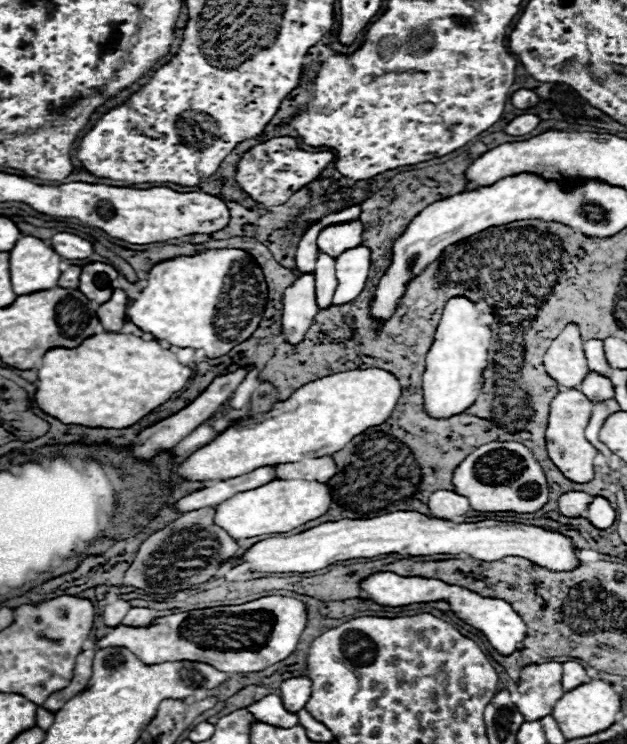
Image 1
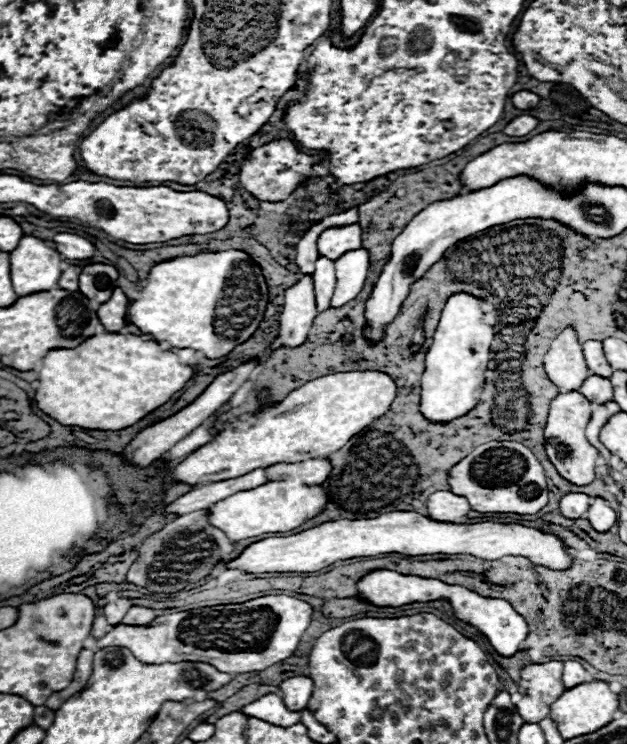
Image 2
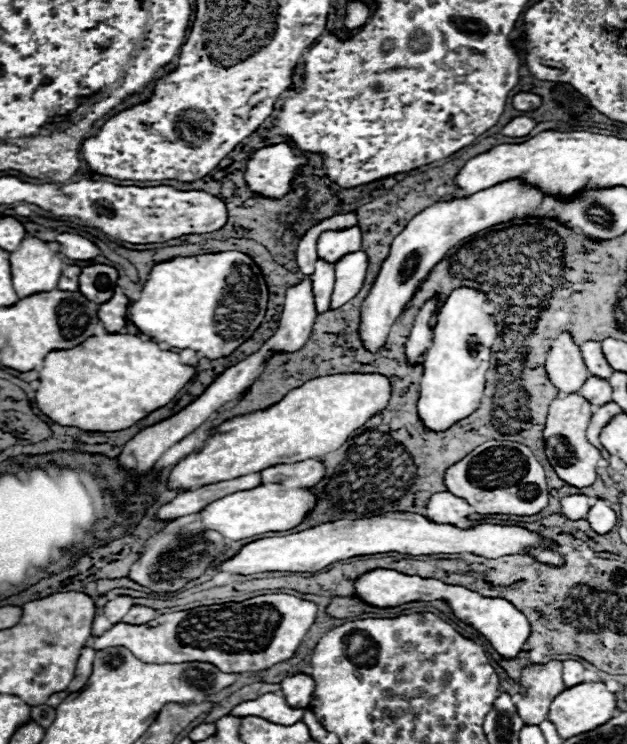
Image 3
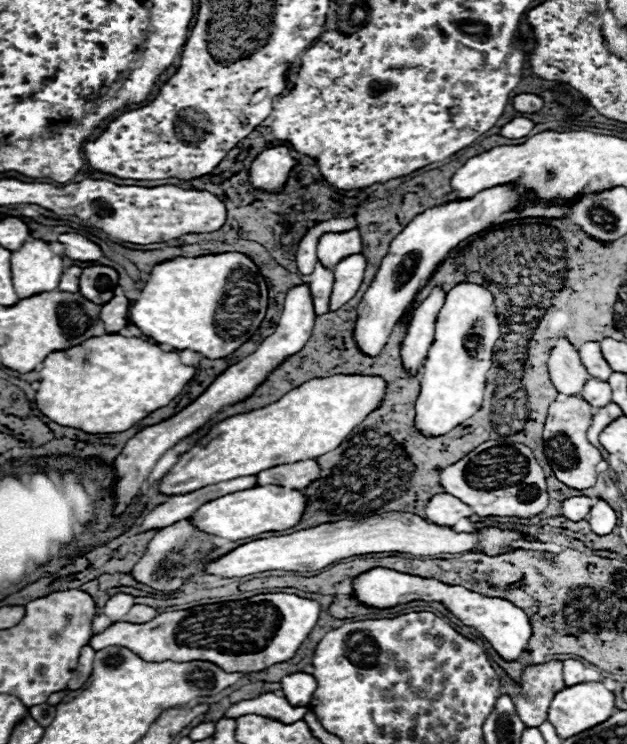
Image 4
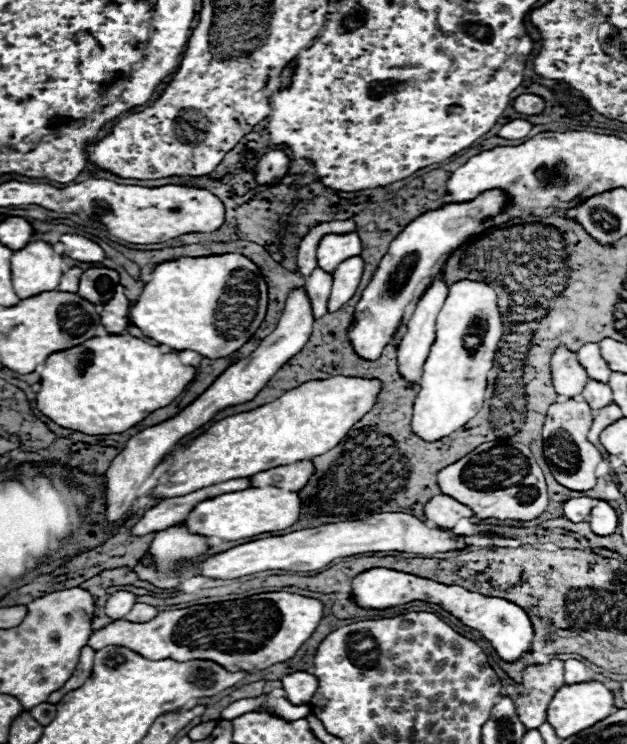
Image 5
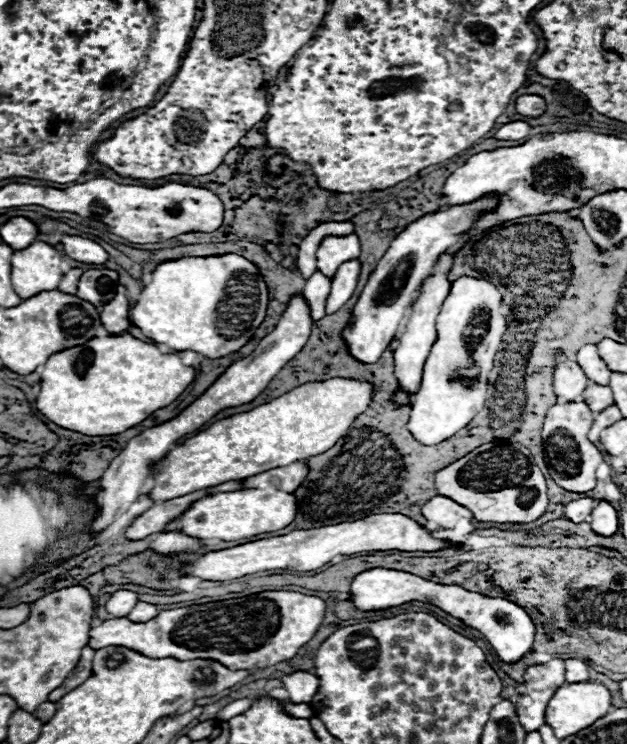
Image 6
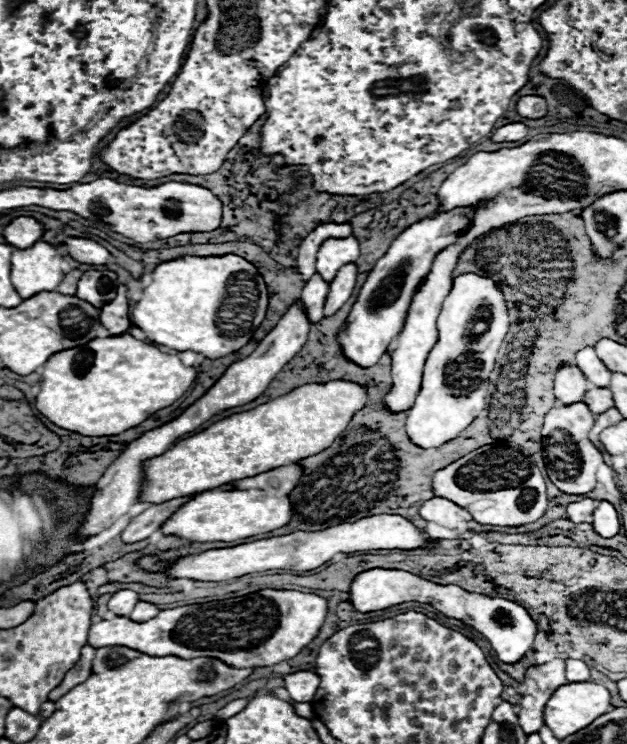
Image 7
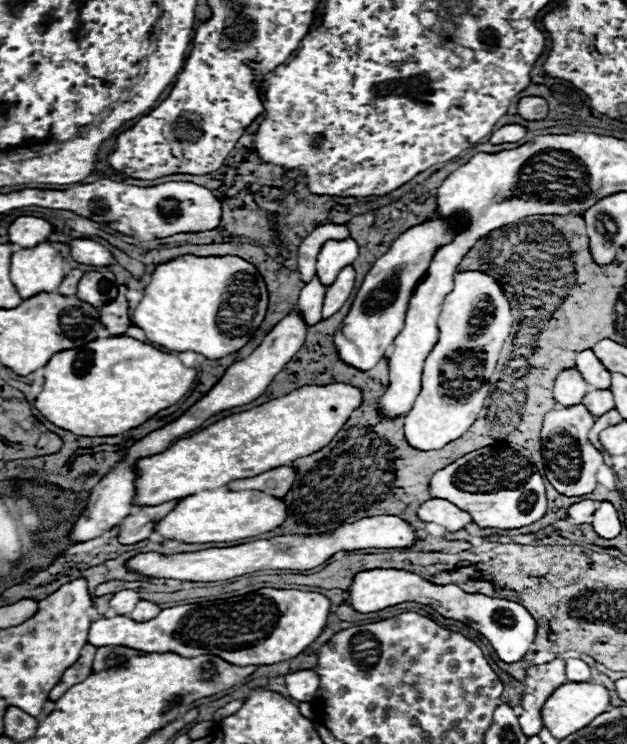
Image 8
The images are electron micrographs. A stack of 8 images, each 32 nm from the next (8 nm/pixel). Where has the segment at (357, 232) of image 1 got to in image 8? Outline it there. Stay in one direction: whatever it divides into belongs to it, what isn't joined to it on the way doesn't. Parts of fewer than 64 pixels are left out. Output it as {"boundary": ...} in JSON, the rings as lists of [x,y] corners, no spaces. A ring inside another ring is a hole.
{"boundary":[[[352,238],[346,240],[328,240],[320,248],[318,264],[316,264],[316,276],[324,286],[332,286],[332,280],[336,280],[340,268],[346,268],[358,258],[358,244]]]}

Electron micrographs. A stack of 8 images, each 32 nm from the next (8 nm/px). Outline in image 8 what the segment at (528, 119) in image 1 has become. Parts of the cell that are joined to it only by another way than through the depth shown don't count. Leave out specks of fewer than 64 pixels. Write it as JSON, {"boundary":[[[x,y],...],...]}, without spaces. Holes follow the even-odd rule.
{"boundary":[[[508,124],[508,126],[502,126],[500,130],[492,132],[490,136],[490,144],[506,144],[506,142],[518,142],[520,138],[524,138],[526,134],[526,128],[520,126],[520,124]]]}

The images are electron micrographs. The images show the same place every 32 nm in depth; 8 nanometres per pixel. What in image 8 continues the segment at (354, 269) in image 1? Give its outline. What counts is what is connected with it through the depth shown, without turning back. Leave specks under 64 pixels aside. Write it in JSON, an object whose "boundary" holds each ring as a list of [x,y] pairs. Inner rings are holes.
{"boundary":[[[352,266],[340,270],[334,284],[326,290],[324,304],[322,304],[322,320],[326,320],[328,316],[332,316],[342,308],[342,304],[348,300],[348,296],[354,290],[354,278],[356,278],[356,270]]]}

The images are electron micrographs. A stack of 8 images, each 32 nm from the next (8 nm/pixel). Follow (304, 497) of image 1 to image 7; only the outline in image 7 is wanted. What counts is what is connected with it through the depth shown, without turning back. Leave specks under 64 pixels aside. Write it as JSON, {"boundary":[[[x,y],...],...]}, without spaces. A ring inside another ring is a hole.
{"boundary":[[[208,490],[192,496],[180,512],[174,512],[172,518],[160,526],[160,532],[164,536],[180,536],[192,542],[234,542],[282,528],[290,516],[292,504],[288,496],[276,494],[274,490]]]}

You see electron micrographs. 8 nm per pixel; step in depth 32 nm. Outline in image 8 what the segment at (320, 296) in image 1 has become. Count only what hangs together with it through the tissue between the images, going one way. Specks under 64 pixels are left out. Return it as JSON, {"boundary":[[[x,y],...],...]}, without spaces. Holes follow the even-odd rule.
{"boundary":[[[316,276],[302,288],[296,308],[300,308],[300,316],[304,316],[304,322],[308,326],[312,326],[312,324],[322,320],[324,294],[326,294],[326,286],[322,286]]]}

